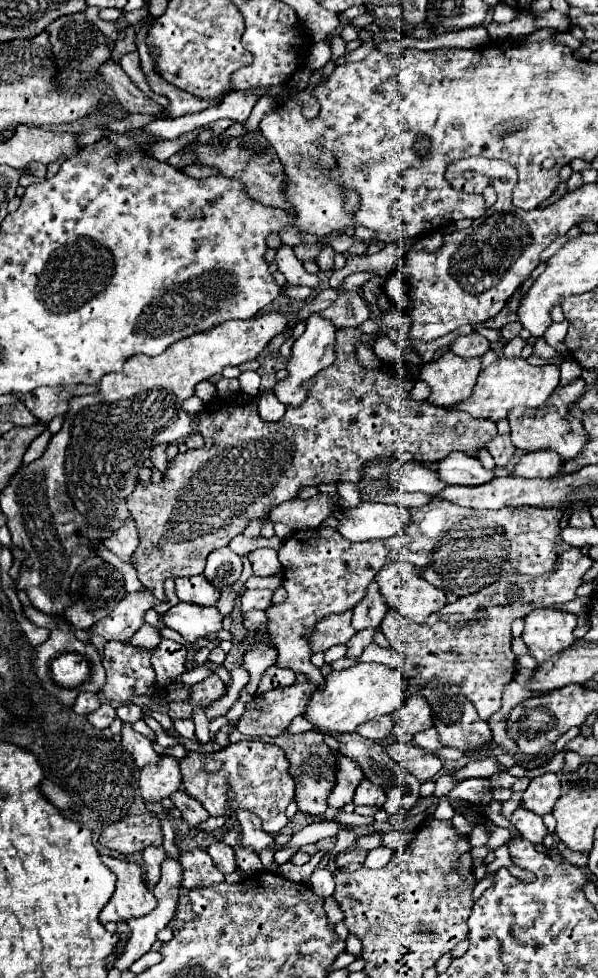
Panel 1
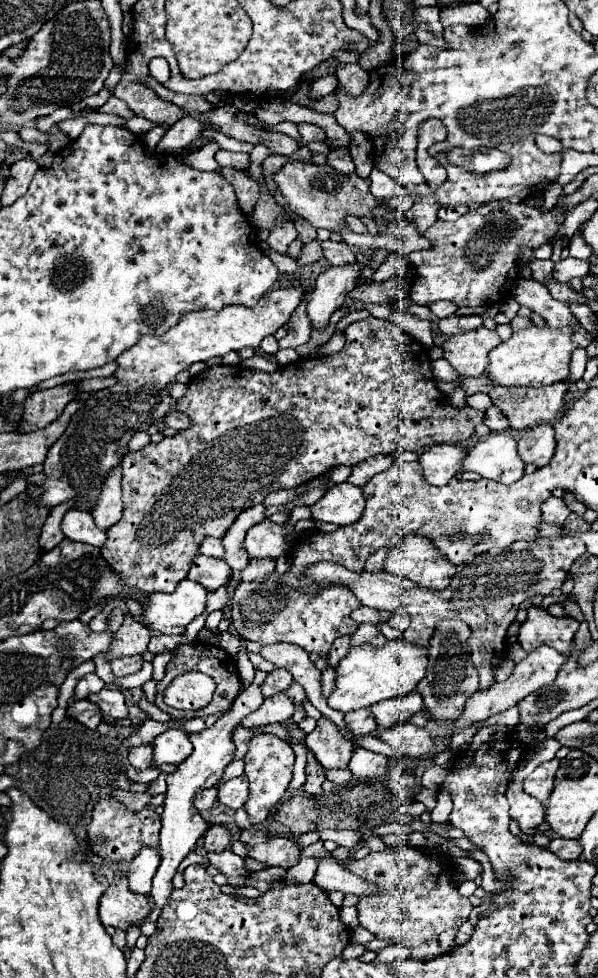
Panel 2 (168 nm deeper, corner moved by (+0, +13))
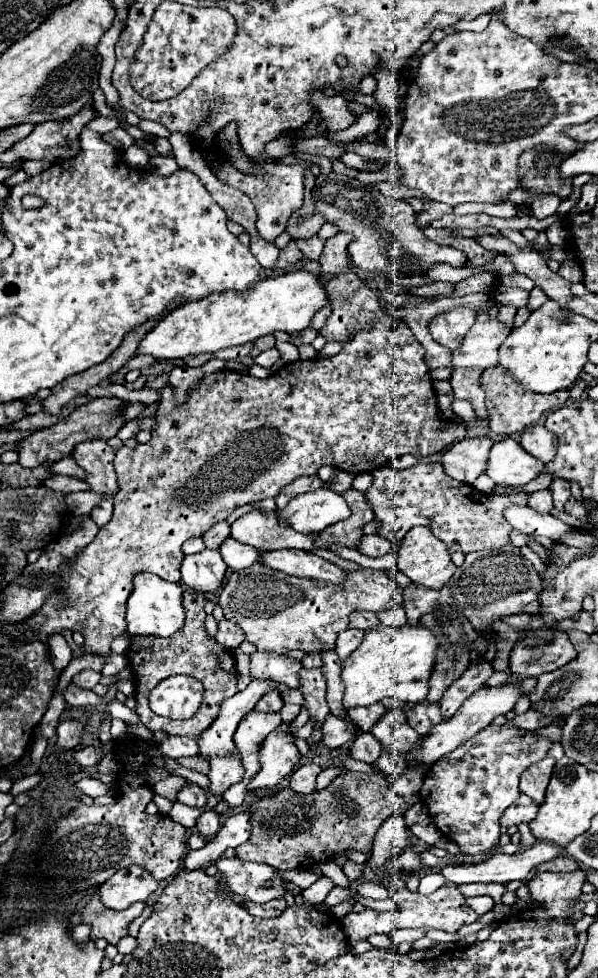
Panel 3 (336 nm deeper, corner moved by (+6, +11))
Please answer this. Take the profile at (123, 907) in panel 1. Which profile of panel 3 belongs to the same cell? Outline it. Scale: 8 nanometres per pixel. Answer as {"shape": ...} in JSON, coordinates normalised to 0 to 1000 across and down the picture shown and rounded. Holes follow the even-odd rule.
{"shape":[[[156,915],[149,923],[139,927],[139,923],[129,927],[129,934],[119,938],[119,946],[129,944],[152,944],[152,960],[179,960],[182,964],[196,966],[196,962],[212,956],[216,944],[236,936],[242,929],[242,923],[222,923],[219,927],[206,931],[192,931],[166,923],[166,915]]]}

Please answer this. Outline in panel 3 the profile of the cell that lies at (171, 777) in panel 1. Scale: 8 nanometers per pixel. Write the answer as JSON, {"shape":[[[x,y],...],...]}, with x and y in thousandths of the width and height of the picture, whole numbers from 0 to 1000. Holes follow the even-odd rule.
{"shape":[[[279,752],[279,756],[266,758],[266,768],[276,774],[303,776],[303,774],[326,774],[333,770],[333,764],[326,764],[326,756],[319,756],[319,754]]]}

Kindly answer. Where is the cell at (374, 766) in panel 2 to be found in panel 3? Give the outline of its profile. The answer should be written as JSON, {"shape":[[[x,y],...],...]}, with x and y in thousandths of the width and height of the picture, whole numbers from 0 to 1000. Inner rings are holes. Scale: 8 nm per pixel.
{"shape":[[[600,749],[587,762],[584,772],[607,780],[627,780],[637,772],[637,760],[620,749]]]}

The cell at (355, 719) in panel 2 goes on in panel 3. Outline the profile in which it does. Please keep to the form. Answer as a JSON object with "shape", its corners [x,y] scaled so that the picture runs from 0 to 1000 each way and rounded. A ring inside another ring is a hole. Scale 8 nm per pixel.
{"shape":[[[547,731],[547,739],[540,741],[540,762],[547,762],[550,766],[567,766],[577,760],[587,760],[594,754],[597,747],[587,735]]]}

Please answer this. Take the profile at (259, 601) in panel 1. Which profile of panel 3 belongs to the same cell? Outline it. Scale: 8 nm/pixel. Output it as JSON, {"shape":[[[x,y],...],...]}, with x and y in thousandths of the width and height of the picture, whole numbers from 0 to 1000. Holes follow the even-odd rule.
{"shape":[[[386,549],[373,555],[373,559],[366,563],[370,563],[380,580],[386,580],[390,584],[406,584],[436,572],[436,563],[430,563],[420,557],[403,557]]]}

